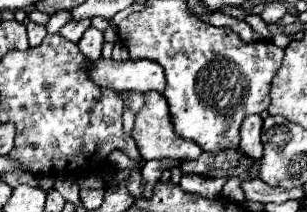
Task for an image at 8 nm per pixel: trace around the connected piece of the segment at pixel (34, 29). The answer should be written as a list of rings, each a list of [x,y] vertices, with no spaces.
[[[28,23],[28,39],[30,39],[30,47],[38,47],[42,43],[42,39],[46,37],[46,27],[38,25],[38,23]]]

